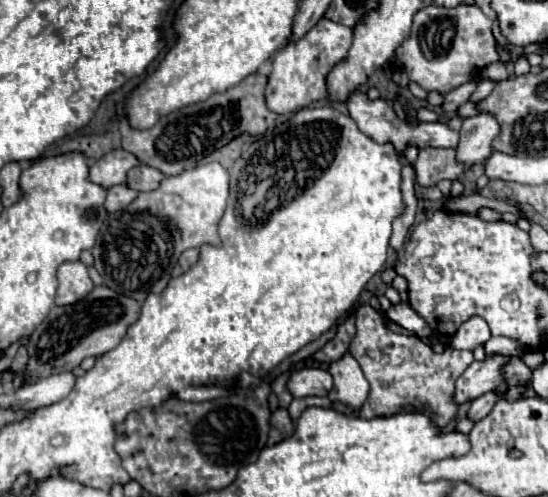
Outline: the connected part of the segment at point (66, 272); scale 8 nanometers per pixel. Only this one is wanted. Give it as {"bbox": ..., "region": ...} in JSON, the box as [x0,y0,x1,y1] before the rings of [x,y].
{"bbox":[56,262,94,304],"region":[[[64,262],[58,268],[58,292],[56,292],[56,304],[74,304],[82,300],[82,296],[90,294],[94,288],[86,266],[76,262]]]}

